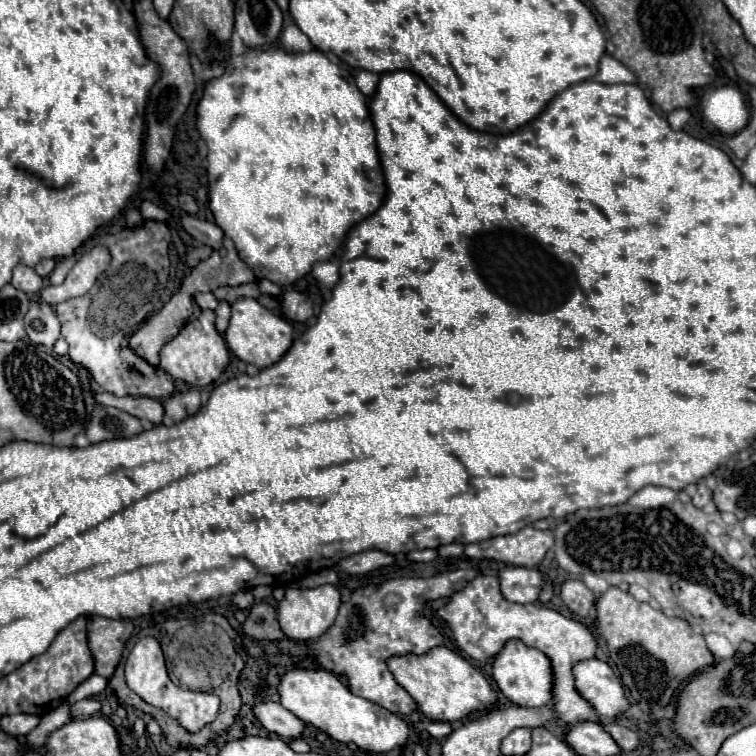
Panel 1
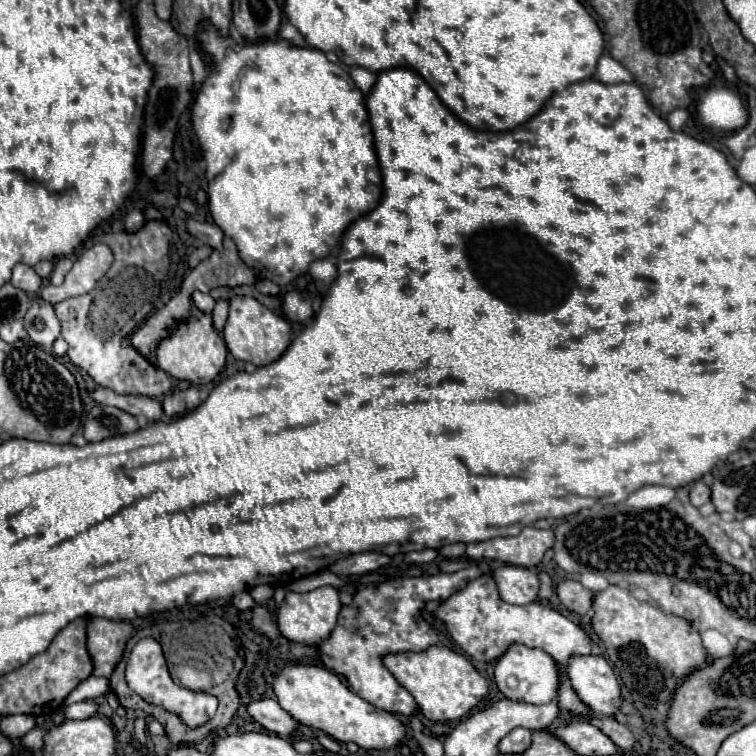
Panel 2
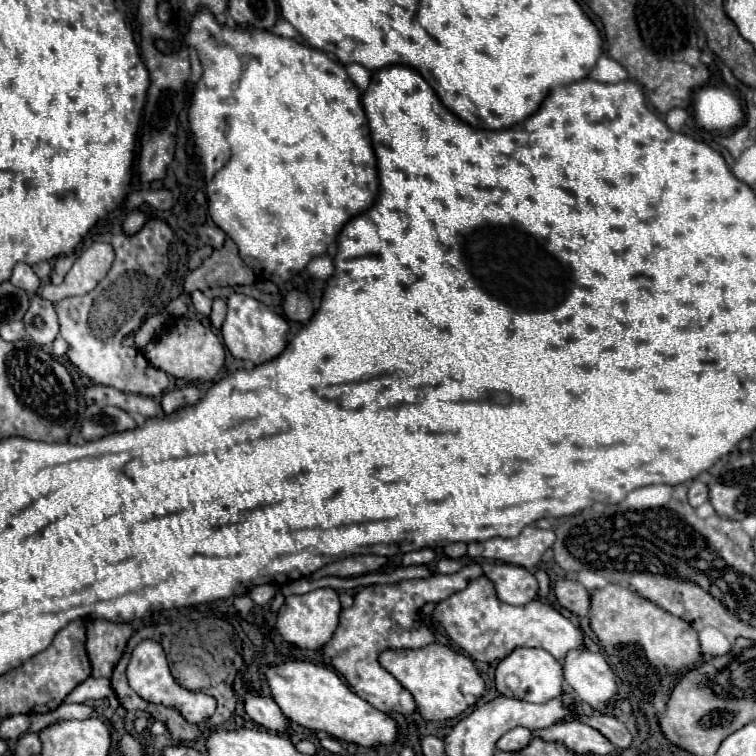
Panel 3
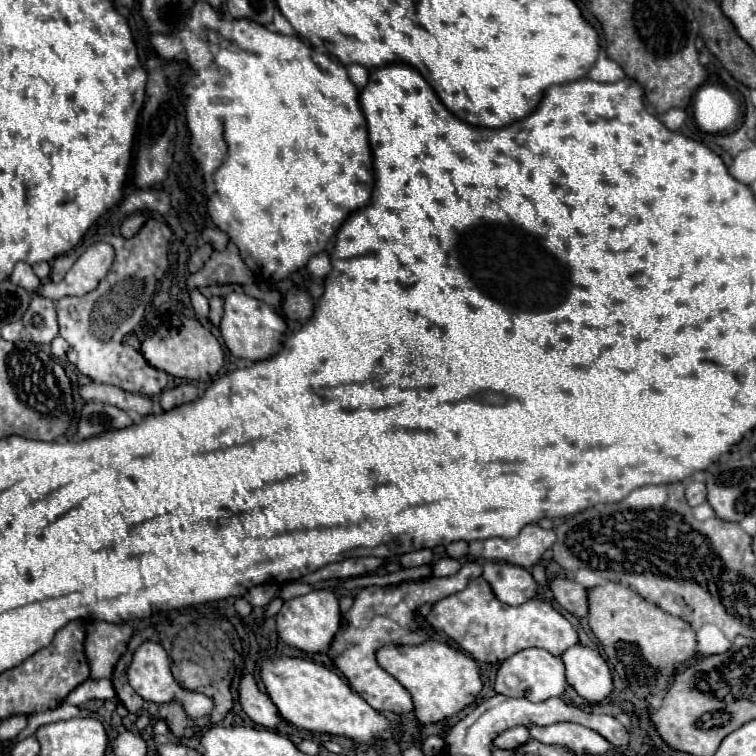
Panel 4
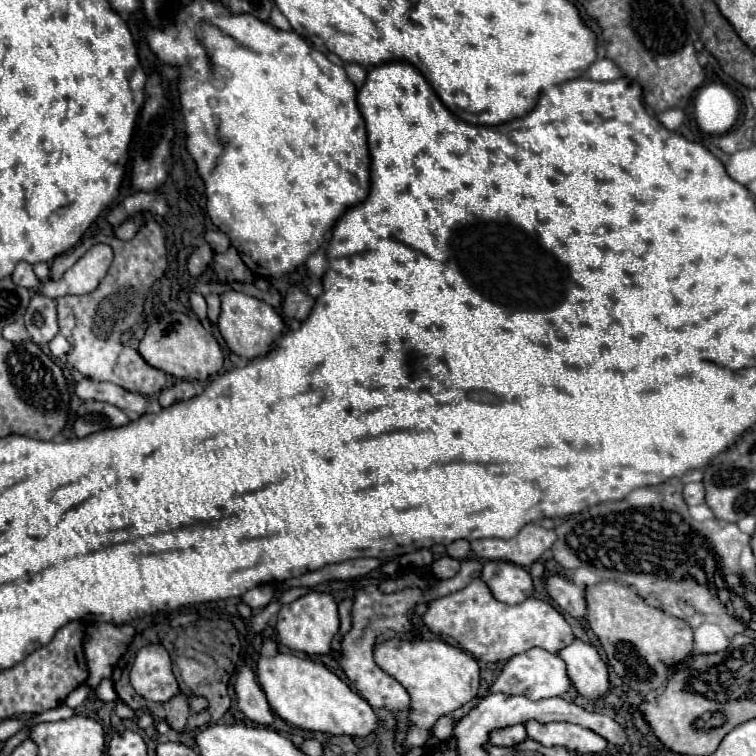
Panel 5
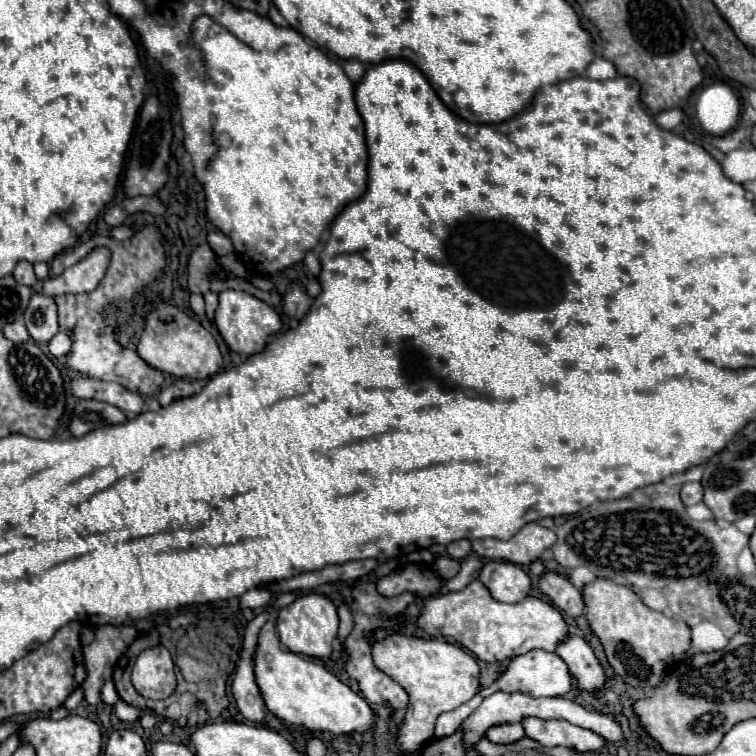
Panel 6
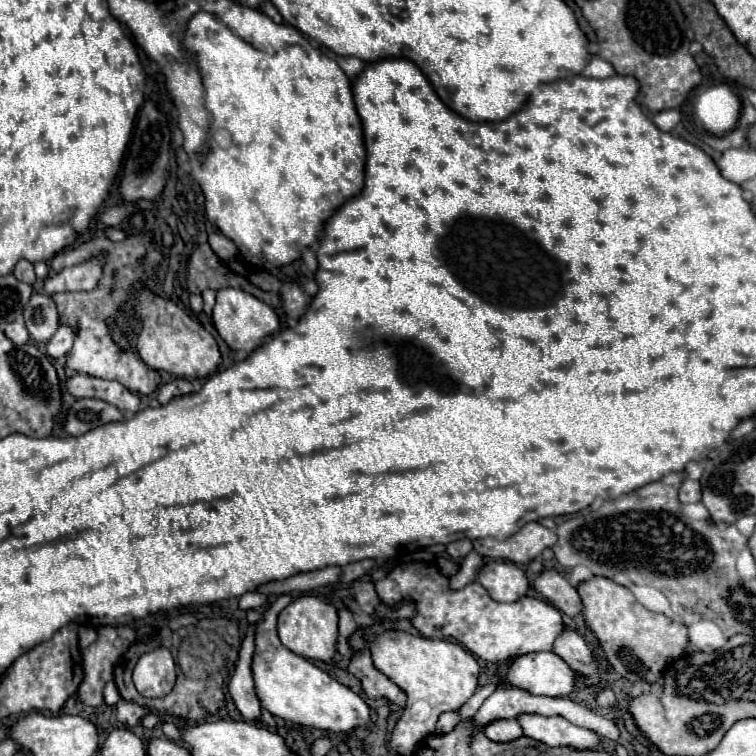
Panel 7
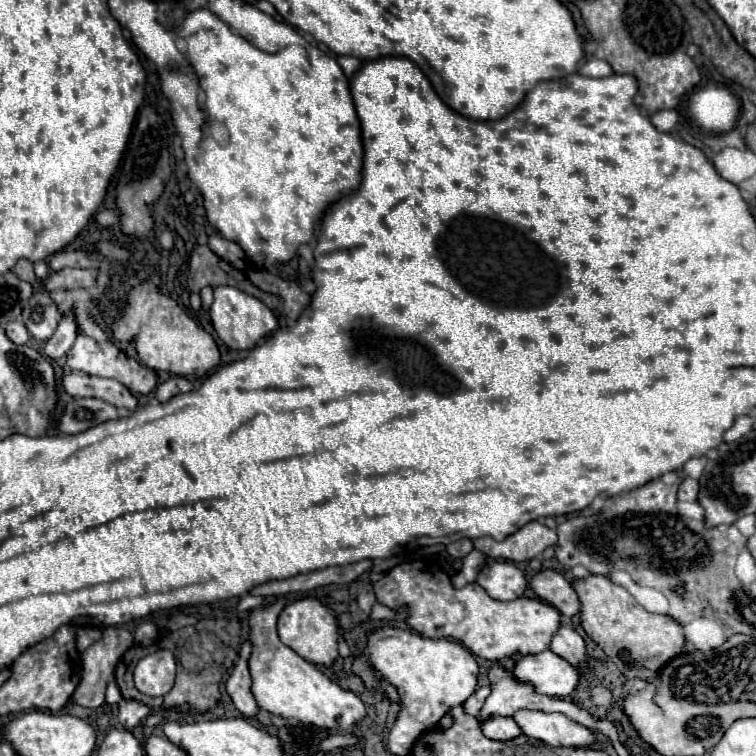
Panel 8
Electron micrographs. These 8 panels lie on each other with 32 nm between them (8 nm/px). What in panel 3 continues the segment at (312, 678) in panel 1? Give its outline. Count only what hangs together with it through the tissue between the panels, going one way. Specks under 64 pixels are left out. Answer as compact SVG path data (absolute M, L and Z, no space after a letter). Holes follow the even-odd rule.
M286 660L276 666L268 666L266 682L272 692L274 702L280 706L282 714L308 730L322 730L334 738L342 738L346 742L354 742L360 746L376 746L376 744L392 744L398 736L396 722L384 712L370 706L366 700L356 696L334 670L302 662L302 660Z

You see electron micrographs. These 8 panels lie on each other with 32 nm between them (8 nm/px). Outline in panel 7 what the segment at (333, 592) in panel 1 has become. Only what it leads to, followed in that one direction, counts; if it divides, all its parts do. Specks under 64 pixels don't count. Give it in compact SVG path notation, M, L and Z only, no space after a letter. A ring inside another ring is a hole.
M302 596L290 602L278 616L278 636L280 642L296 652L298 656L330 662L336 654L336 638L338 638L338 614L336 610L322 602L318 596Z

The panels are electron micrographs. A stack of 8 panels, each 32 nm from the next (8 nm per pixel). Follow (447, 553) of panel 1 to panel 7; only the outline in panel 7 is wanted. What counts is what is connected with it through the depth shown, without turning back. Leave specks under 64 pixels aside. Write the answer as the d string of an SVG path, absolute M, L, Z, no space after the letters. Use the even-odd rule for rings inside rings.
M462 538L462 540L456 540L456 542L450 542L446 546L446 552L450 554L452 560L462 560L468 552L472 550L472 542L468 538Z

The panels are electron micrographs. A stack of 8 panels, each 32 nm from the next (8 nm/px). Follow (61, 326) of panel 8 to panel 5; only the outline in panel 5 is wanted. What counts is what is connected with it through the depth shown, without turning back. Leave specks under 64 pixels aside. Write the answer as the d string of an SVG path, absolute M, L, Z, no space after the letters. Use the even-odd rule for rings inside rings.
M56 334L56 336L50 340L48 346L50 346L52 356L56 356L56 358L64 356L64 354L70 350L70 344L68 344L68 340L66 340L62 334Z

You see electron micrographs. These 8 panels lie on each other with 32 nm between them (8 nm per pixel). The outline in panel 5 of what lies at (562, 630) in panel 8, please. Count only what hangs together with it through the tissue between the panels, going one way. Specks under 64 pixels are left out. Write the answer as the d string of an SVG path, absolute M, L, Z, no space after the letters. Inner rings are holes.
M574 638L558 652L558 656L566 662L568 676L582 696L600 698L610 690L608 668L594 646Z

